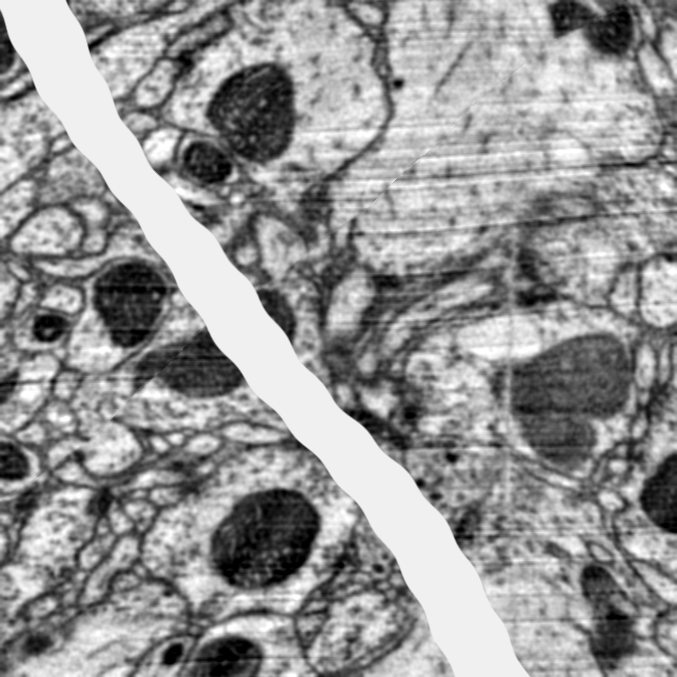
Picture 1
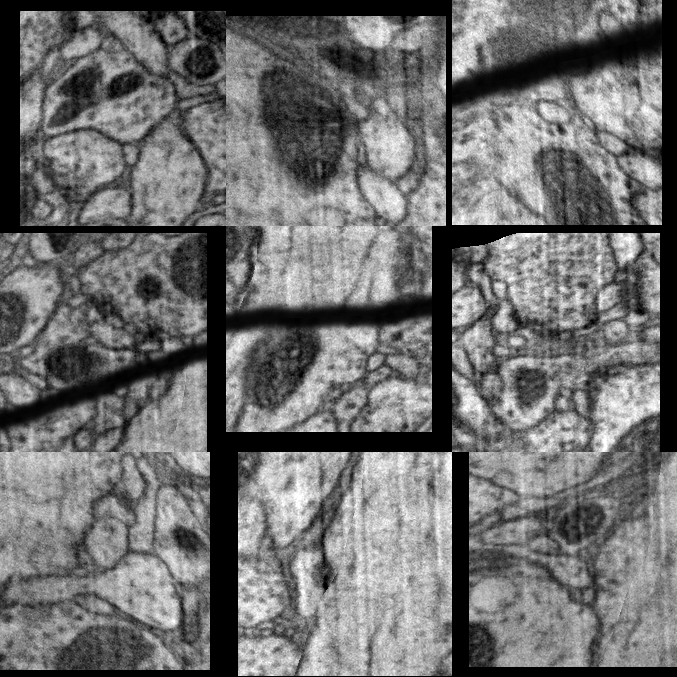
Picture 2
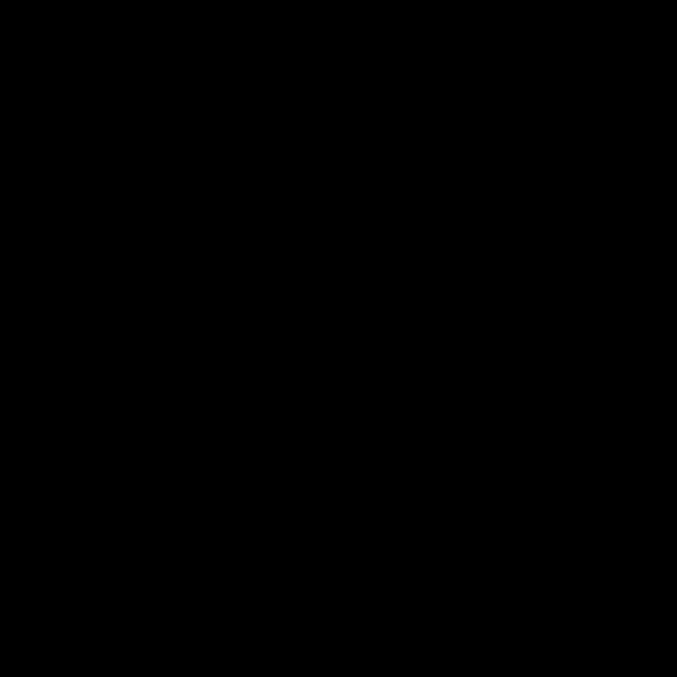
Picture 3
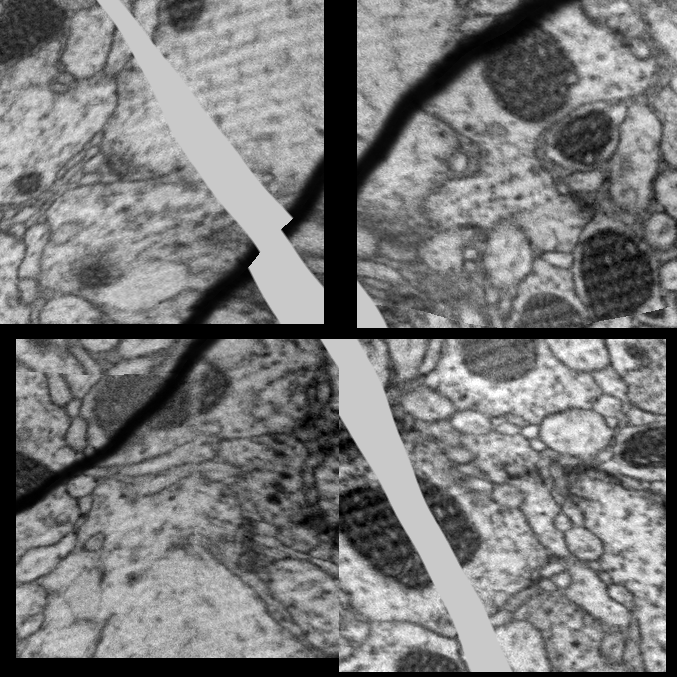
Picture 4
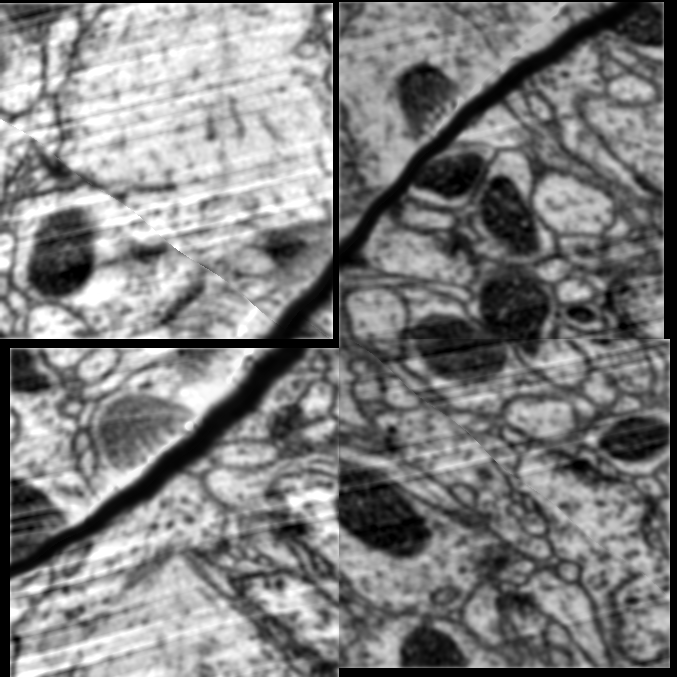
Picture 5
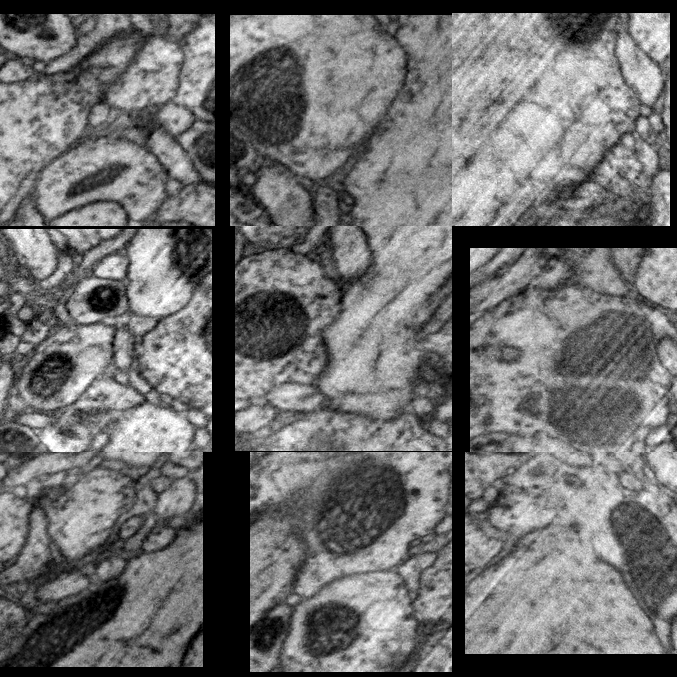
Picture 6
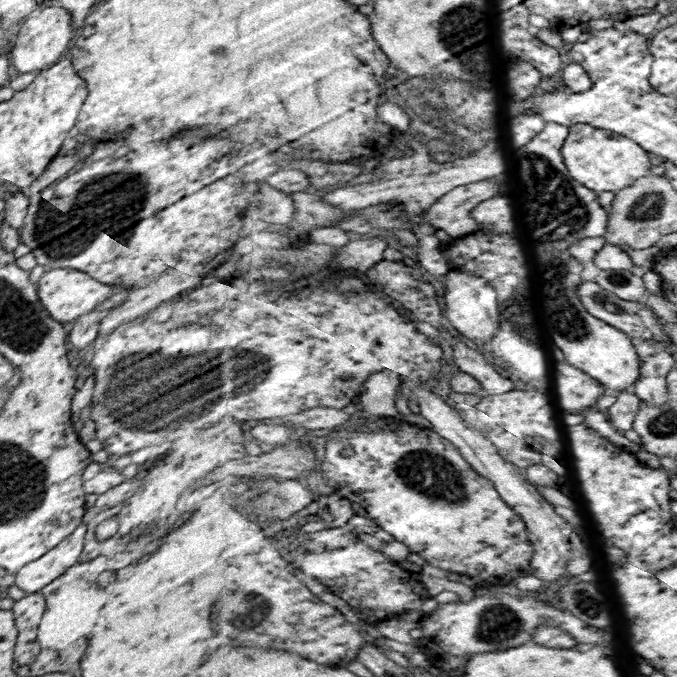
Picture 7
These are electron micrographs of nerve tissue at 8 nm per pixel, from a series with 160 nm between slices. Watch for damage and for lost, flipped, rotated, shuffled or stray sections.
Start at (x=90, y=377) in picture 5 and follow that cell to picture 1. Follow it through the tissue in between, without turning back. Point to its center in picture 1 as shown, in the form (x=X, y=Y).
(x=625, y=298)

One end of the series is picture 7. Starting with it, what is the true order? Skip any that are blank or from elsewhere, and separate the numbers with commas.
7, 5, 4, 1, 6, 2

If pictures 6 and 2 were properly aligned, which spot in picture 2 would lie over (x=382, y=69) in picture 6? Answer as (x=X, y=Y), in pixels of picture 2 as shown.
(x=579, y=645)

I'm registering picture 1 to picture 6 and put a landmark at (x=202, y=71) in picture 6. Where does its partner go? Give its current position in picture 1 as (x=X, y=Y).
(x=202, y=83)

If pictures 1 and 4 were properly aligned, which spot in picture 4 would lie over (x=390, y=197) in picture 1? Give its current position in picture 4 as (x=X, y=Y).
(x=424, y=174)

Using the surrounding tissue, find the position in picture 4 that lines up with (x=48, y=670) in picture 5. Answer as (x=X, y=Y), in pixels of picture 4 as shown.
(x=66, y=621)

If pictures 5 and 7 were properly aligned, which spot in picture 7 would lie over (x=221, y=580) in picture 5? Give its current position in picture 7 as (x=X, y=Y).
(x=269, y=543)

